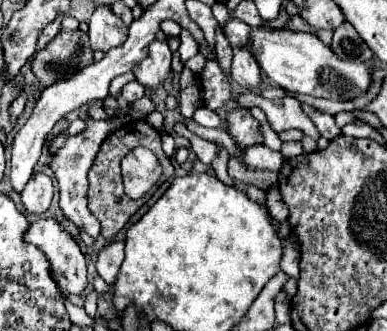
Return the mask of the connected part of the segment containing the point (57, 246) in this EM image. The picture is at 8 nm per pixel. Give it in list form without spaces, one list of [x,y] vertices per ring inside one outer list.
[[[40,218],[38,222],[30,224],[30,228],[24,234],[24,242],[32,244],[44,252],[46,260],[50,262],[52,278],[62,292],[80,294],[84,290],[84,286],[86,286],[86,260],[80,252],[80,246],[76,244],[76,240],[54,218]]]

